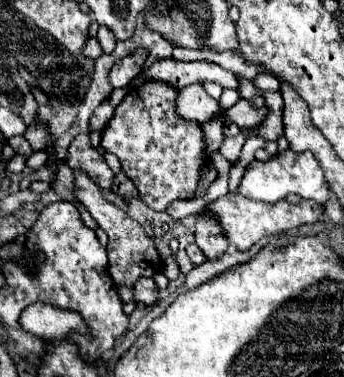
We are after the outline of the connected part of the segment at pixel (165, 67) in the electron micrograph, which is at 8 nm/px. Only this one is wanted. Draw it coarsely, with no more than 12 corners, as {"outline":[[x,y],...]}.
{"outline":[[158,60],[144,74],[184,88],[218,82],[240,88],[238,78],[214,62]]}

